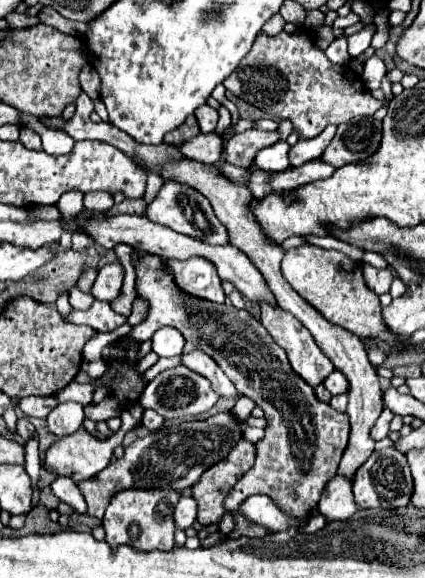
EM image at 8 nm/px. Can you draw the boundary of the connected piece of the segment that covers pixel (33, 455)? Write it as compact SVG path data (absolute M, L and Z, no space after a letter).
M37 436L32 437L25 445L26 461L25 470L29 475L33 488L33 507L36 507L39 503L40 492L37 486L40 470L41 460L39 457Z

